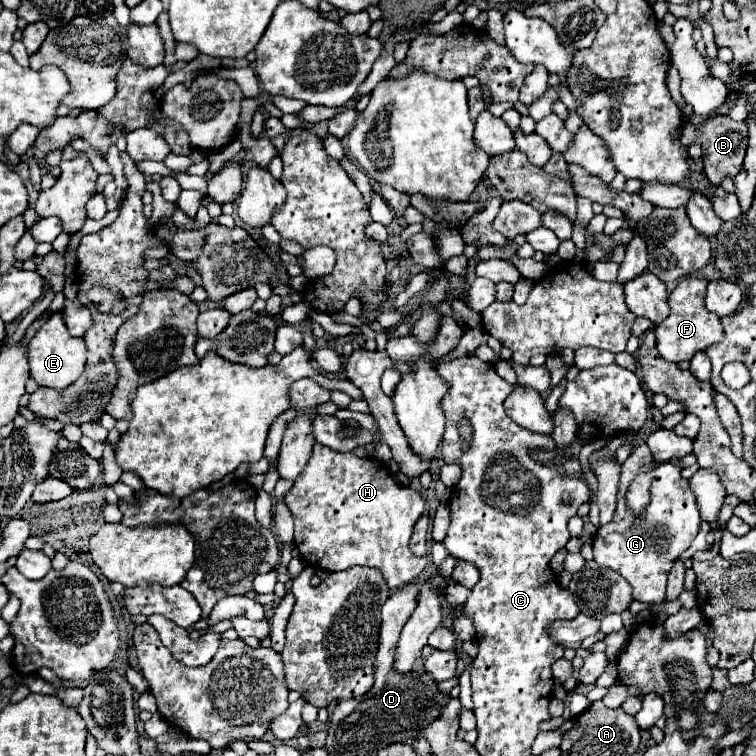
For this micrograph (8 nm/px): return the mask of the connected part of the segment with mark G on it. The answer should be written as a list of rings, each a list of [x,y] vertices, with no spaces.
[[[645,444],[633,448],[631,456],[621,466],[619,476],[619,494],[617,494],[617,510],[609,524],[601,526],[593,538],[593,560],[599,566],[611,568],[619,572],[631,586],[633,598],[647,604],[659,604],[665,600],[665,582],[667,570],[671,570],[671,562],[679,558],[693,542],[699,532],[699,508],[697,500],[689,488],[689,482],[681,476],[681,468],[673,462],[665,462],[657,466],[655,478],[651,482],[651,502],[643,514],[643,518],[635,518],[625,508],[625,492],[631,478],[653,466],[653,456]]]

